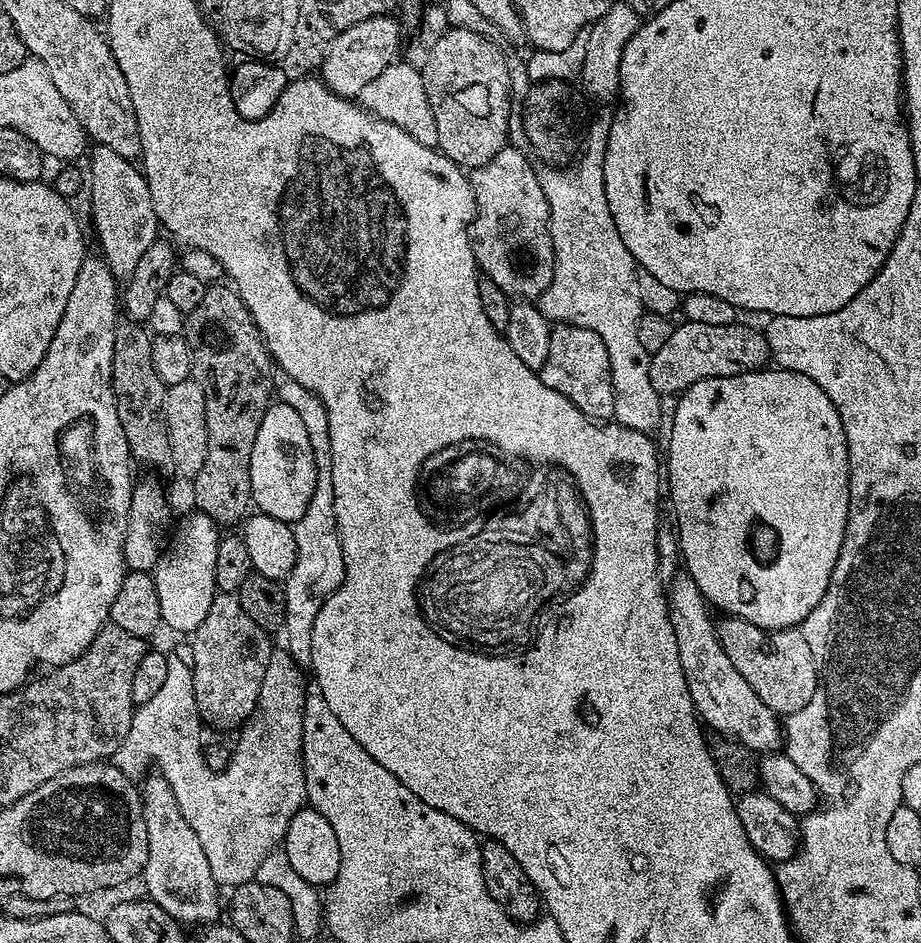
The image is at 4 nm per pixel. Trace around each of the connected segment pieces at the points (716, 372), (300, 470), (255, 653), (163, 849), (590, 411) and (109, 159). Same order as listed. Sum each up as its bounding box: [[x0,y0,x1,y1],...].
[[649,322,769,398],[250,404,315,526],[190,591,274,729],[138,774,222,925],[539,323,614,422],[86,144,158,282]]

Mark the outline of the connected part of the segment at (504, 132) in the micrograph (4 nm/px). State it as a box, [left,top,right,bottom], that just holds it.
[422,27,513,170]

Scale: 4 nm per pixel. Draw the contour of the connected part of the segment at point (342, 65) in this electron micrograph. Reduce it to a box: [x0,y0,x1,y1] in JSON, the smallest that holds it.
[322,14,402,98]

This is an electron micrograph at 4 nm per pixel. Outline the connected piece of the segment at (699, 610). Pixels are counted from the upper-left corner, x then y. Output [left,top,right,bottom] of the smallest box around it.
[656,523,781,754]

